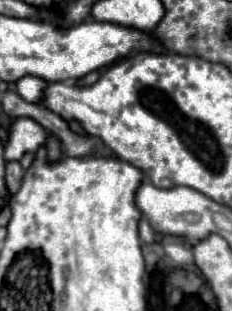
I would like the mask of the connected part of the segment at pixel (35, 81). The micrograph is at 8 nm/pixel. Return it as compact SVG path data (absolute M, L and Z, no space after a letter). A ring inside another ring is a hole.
M26 75L16 81L18 95L22 95L22 99L26 99L28 103L36 103L36 105L42 105L46 87L48 87L48 81L34 75Z

